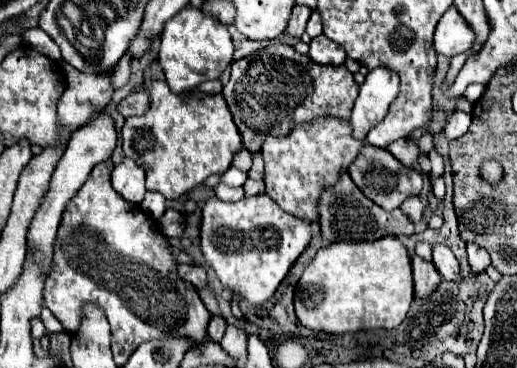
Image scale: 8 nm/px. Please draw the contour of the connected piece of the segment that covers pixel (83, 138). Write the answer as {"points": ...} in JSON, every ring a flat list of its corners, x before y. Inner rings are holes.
{"points":[[101,112,97,118,91,118,85,126,81,126,73,138,69,140,63,156,59,158,51,182,49,182,49,190,43,196,43,202,39,206,39,210,35,212,35,218,31,222,29,234,27,234,27,242,29,246,35,250,35,258,41,262,43,266,43,274,47,276,51,270,51,256,53,256,53,242,55,242,55,234,57,234,57,226,61,222,61,214,65,210,65,206,69,204,69,200,77,194,77,190,83,186,83,182,87,180,89,172,93,170,93,166,97,162,109,160,113,150,117,144,117,130,115,130,115,122,107,112]]}

